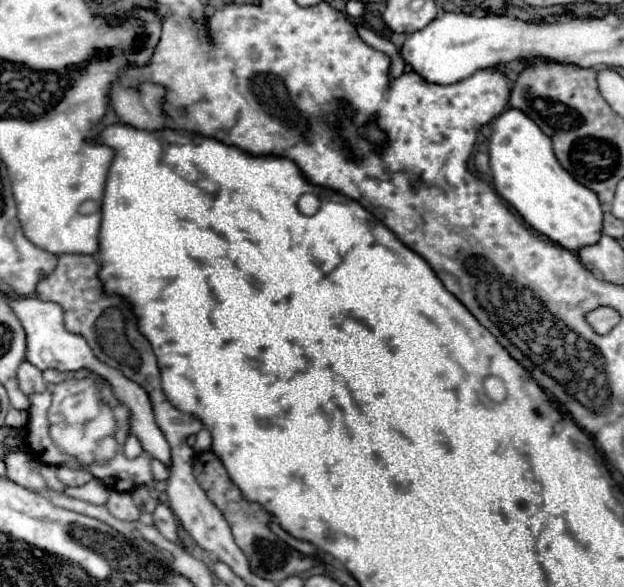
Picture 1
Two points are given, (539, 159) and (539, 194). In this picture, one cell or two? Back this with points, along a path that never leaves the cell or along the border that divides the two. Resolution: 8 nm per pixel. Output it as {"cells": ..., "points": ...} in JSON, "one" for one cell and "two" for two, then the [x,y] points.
{"cells":"one","points":[[534,177]]}

